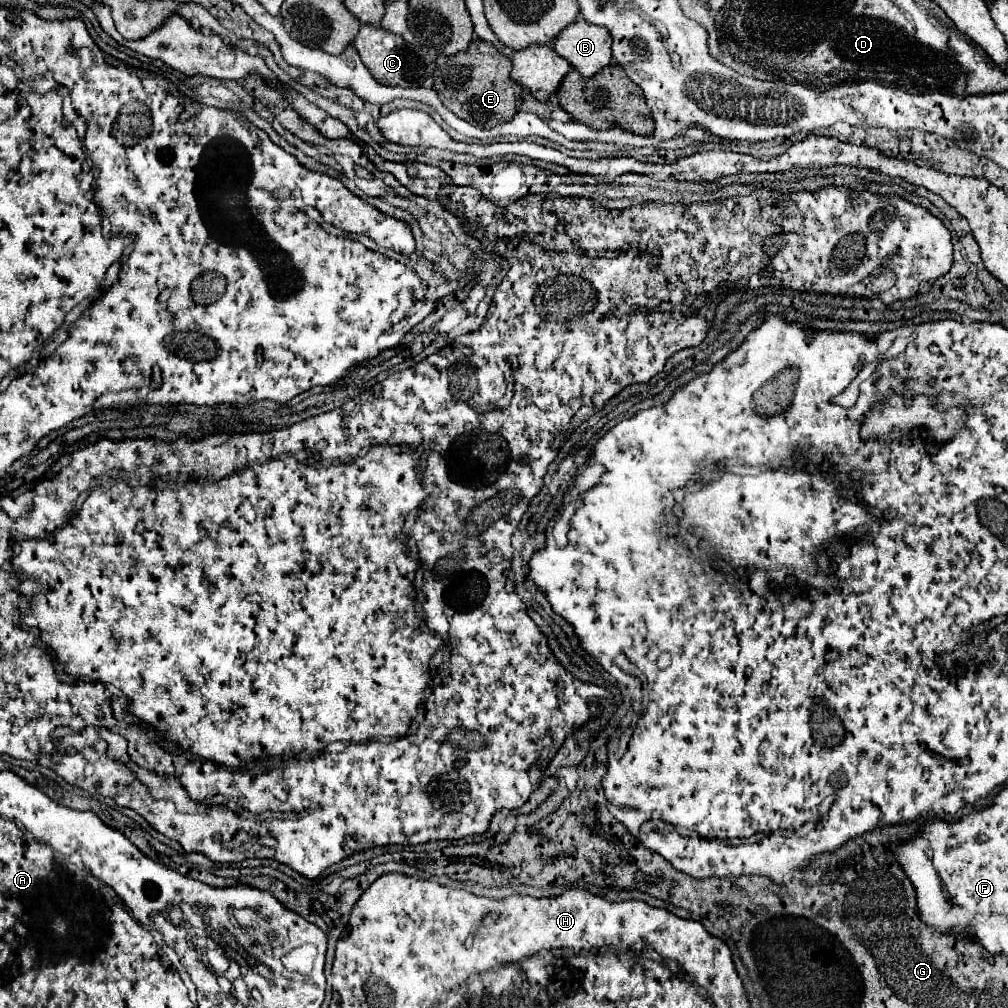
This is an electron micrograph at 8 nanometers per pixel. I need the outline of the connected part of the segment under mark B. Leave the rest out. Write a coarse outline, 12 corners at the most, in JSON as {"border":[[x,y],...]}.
{"border":[[576,21],[554,51],[580,75],[610,63],[608,29]]}

